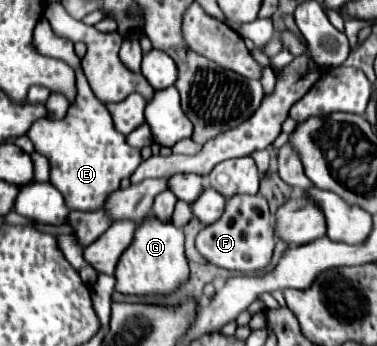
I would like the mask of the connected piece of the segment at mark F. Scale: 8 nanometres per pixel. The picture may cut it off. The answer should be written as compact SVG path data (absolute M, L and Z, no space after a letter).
M262 195L226 197L226 207L222 217L212 225L206 225L196 237L196 249L206 261L236 273L256 273L268 267L274 243L276 243L274 217L268 209L268 201Z

